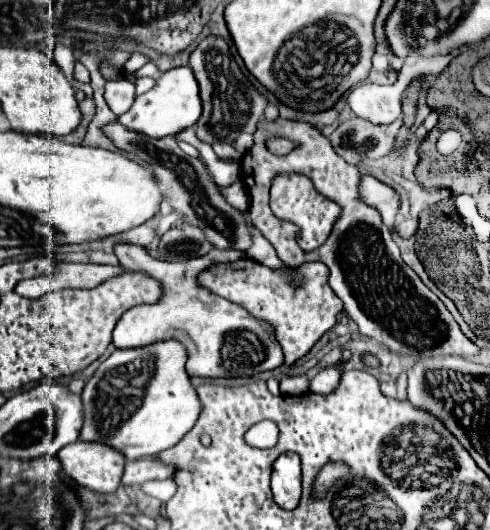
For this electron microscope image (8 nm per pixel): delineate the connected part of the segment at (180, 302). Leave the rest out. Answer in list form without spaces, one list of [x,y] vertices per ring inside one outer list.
[[[116,245],[117,266],[96,265],[90,263],[61,263],[56,265],[51,274],[44,274],[32,279],[24,279],[16,285],[16,293],[28,299],[36,299],[50,289],[92,289],[104,283],[110,277],[122,275],[124,271],[146,271],[152,275],[162,287],[162,297],[152,305],[136,305],[128,313],[124,313],[114,329],[114,345],[118,349],[142,347],[156,343],[160,339],[180,339],[188,349],[188,375],[202,377],[244,377],[256,375],[262,371],[272,371],[284,361],[284,353],[280,343],[276,341],[276,331],[270,323],[252,317],[244,307],[224,301],[214,295],[206,287],[198,283],[198,273],[206,271],[206,267],[214,267],[218,263],[234,263],[242,259],[244,253],[236,249],[212,249],[208,255],[166,263],[154,259],[146,253],[144,247],[138,245]]]

